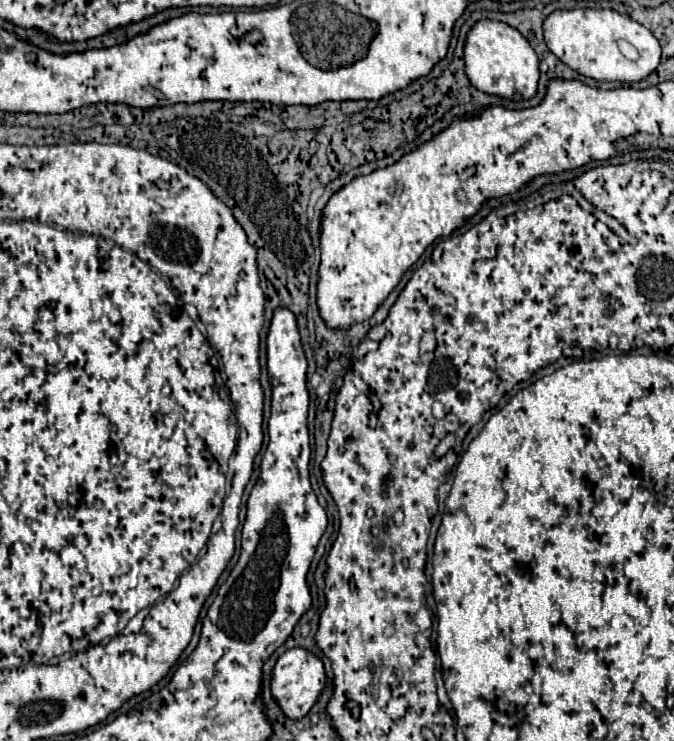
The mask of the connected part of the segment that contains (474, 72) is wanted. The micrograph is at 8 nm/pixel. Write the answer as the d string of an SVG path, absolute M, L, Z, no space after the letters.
M479 21L465 41L465 73L473 87L501 99L531 99L539 85L539 57L527 39L507 23Z

